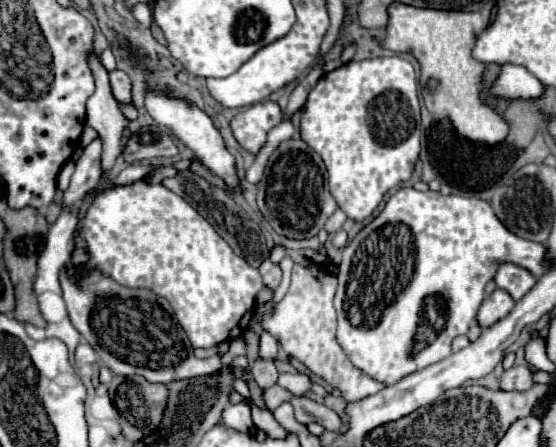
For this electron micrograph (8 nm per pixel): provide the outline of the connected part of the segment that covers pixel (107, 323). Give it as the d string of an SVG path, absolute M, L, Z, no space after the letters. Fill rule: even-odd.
M67 270L61 272L63 300L71 324L93 346L101 362L121 376L143 376L149 382L169 384L173 380L187 380L197 376L211 376L223 372L221 356L229 350L229 344L221 344L211 360L199 360L179 326L169 302L151 290L133 290L105 278L99 272L91 272L81 282L73 282Z

